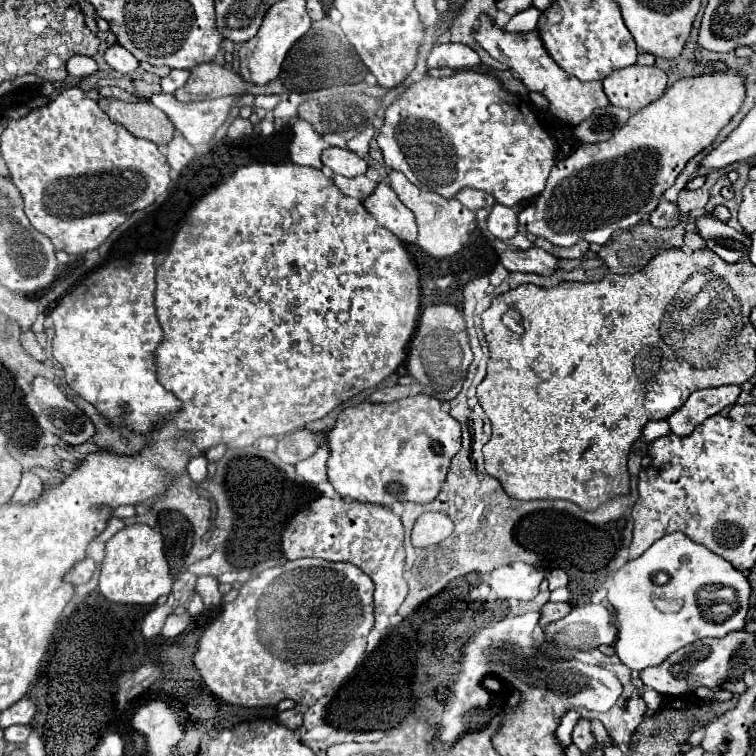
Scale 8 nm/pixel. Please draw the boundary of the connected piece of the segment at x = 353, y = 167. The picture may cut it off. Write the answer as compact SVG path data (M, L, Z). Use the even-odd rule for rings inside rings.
M328 148L322 154L322 162L324 162L324 166L332 168L334 174L340 174L346 178L360 176L368 170L368 164L358 154L344 150L344 148Z

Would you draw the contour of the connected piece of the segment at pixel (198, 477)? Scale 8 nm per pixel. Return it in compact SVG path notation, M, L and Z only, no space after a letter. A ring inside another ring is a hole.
M204 456L192 458L192 460L188 462L188 474L190 474L192 482L200 484L200 482L206 478L206 466L208 466L208 462L206 462Z

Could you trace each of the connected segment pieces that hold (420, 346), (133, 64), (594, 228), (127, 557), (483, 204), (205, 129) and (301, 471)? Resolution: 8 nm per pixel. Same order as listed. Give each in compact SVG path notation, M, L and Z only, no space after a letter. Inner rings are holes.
M436 304L424 308L418 330L410 342L406 368L422 384L422 392L436 396L440 400L452 400L460 392L462 382L466 380L468 366L472 362L472 350L468 344L466 324L462 314L450 304Z
M116 44L116 46L110 46L108 50L106 50L106 54L104 54L104 58L106 58L106 62L110 64L110 68L114 68L116 72L120 72L120 74L132 74L138 66L140 66L140 62L126 50L126 48L122 48L120 44Z
M738 70L708 72L676 80L672 86L666 88L660 100L636 112L626 122L626 126L614 132L610 140L598 144L582 144L572 156L560 160L552 168L544 192L534 200L532 206L524 208L518 214L520 230L546 238L556 246L572 246L578 240L606 244L616 230L624 230L642 220L648 220L650 212L658 206L660 196L674 184L676 176L682 172L688 160L708 148L718 132L738 114L746 98L744 84L746 76Z
M134 524L120 530L106 542L106 556L100 568L100 592L118 604L154 604L160 596L168 596L172 578L164 556L160 532L146 524Z
M464 188L464 190L460 190L458 194L456 194L456 200L458 202L462 202L468 210L480 210L480 208L492 208L496 202L494 202L494 198L490 196L490 194L486 194L486 192L482 192L482 190L474 190L474 188Z
M154 94L150 102L164 110L166 116L172 120L176 130L186 138L188 144L200 146L208 144L216 130L224 124L228 118L230 106L236 100L236 96L228 98L216 98L206 102L180 102L174 94Z
M322 444L310 458L296 464L298 476L308 484L318 484L326 480L326 460L328 460L328 448Z

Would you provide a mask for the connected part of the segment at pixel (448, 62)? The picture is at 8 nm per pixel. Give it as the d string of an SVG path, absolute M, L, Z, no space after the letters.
M444 42L438 44L436 48L432 48L430 56L428 56L428 68L440 68L440 66L448 66L448 68L470 68L480 64L478 54L464 44L454 44L454 42Z

